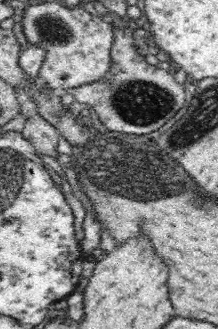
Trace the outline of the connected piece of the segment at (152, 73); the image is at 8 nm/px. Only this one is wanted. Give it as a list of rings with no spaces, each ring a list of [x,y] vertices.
[[[114,26],[112,31],[112,65],[108,73],[98,81],[52,91],[52,95],[62,98],[66,93],[71,94],[76,103],[91,107],[100,122],[110,131],[134,135],[158,131],[162,124],[166,124],[186,104],[184,86],[176,82],[168,71],[146,63],[145,56],[141,56],[134,46],[130,28]]]

